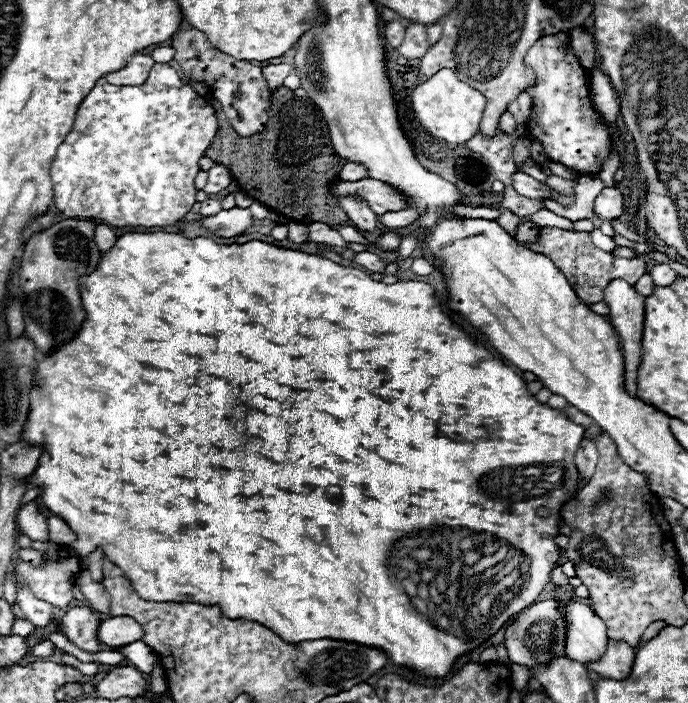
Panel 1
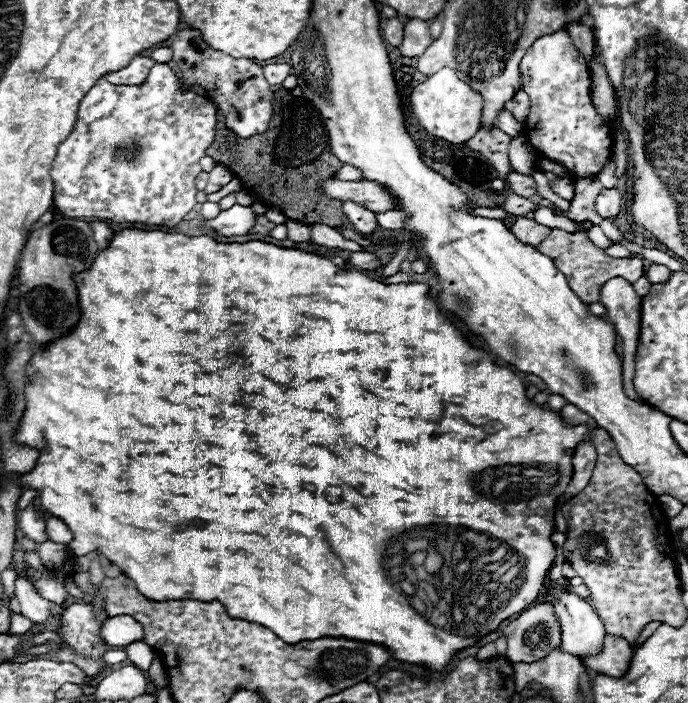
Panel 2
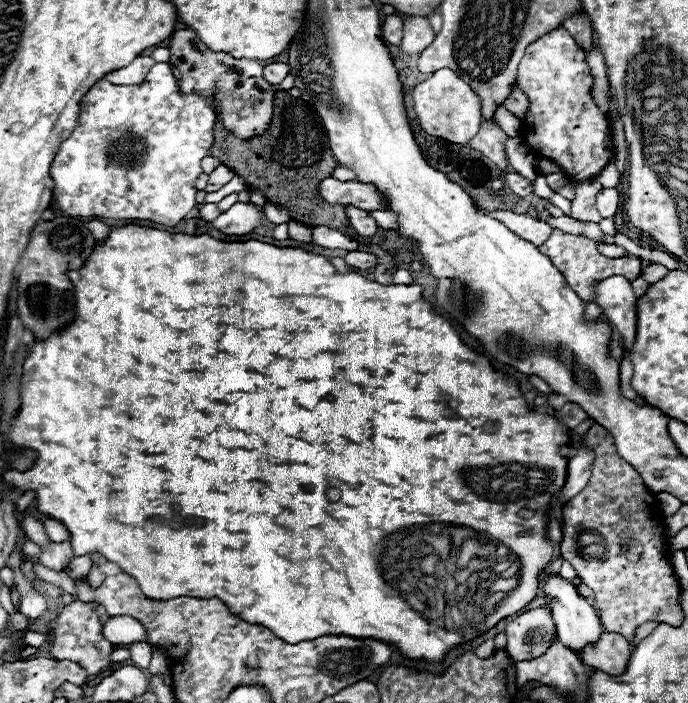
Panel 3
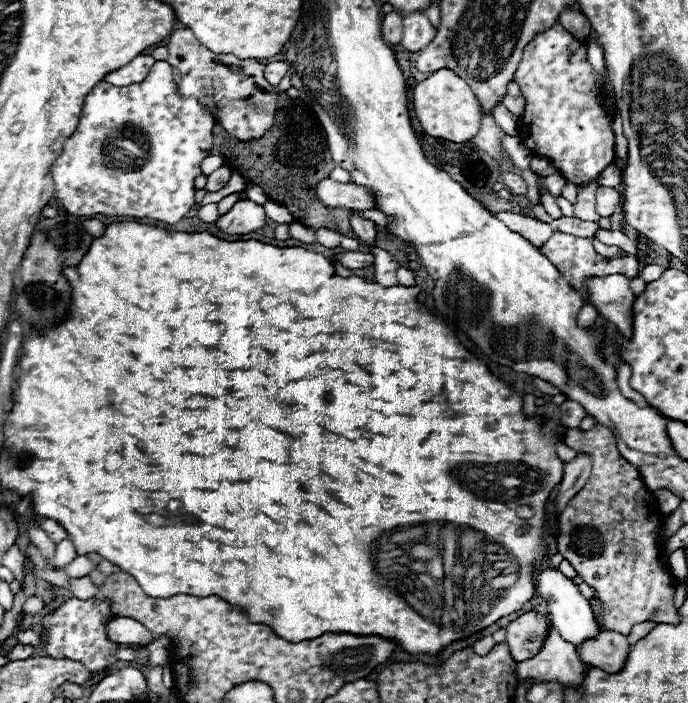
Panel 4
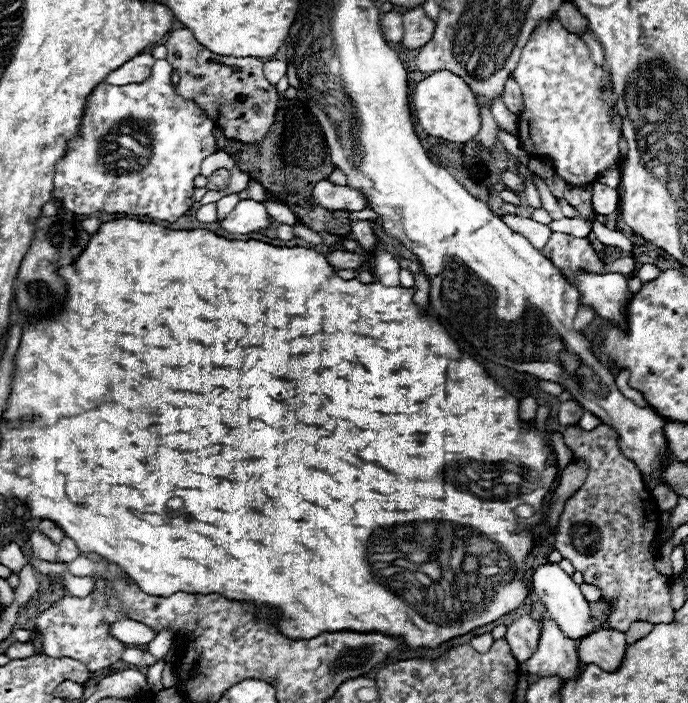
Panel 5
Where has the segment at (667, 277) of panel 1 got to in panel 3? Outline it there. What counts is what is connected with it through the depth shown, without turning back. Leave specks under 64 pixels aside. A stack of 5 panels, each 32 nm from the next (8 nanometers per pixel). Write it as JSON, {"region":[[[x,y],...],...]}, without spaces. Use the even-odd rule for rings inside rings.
{"region":[[[650,264],[650,266],[646,266],[644,270],[642,270],[642,278],[646,280],[646,282],[658,282],[660,278],[664,278],[666,276],[666,272],[668,272],[668,268],[664,268],[664,266],[660,266],[660,264]]]}

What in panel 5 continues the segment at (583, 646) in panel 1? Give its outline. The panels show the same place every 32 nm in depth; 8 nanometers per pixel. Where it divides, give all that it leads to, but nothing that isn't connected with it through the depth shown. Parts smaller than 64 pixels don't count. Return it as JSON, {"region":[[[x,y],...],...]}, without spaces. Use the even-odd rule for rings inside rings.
{"region":[[[548,562],[548,564],[540,564],[532,570],[532,590],[534,594],[540,598],[540,602],[544,604],[546,608],[546,614],[548,618],[556,620],[556,624],[564,630],[564,634],[568,634],[568,638],[574,638],[574,640],[580,640],[582,636],[590,634],[594,630],[594,624],[592,624],[592,614],[590,614],[590,604],[584,600],[582,592],[580,592],[580,586],[554,562]]]}

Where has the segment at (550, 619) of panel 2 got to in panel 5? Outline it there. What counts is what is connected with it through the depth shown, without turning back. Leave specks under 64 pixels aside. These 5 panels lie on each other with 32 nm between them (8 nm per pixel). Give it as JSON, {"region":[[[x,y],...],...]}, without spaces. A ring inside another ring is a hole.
{"region":[[[522,616],[508,626],[504,638],[512,646],[512,654],[516,654],[516,660],[526,662],[538,646],[538,636],[540,636],[538,622],[530,616]]]}

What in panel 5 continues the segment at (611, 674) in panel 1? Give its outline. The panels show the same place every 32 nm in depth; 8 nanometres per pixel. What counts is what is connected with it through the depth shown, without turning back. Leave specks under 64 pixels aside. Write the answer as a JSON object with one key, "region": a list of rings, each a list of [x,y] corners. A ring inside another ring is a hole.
{"region":[[[594,630],[592,634],[584,636],[578,646],[576,654],[582,664],[596,664],[602,670],[616,670],[624,658],[626,650],[624,634],[618,630]]]}

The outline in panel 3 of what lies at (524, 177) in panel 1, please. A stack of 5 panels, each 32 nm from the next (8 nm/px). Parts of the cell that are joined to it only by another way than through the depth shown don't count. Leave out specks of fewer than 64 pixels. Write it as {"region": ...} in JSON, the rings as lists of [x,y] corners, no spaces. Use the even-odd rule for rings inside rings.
{"region":[[[504,174],[504,184],[512,190],[512,194],[520,196],[520,198],[528,198],[532,192],[532,186],[526,178],[522,178],[520,174]]]}

